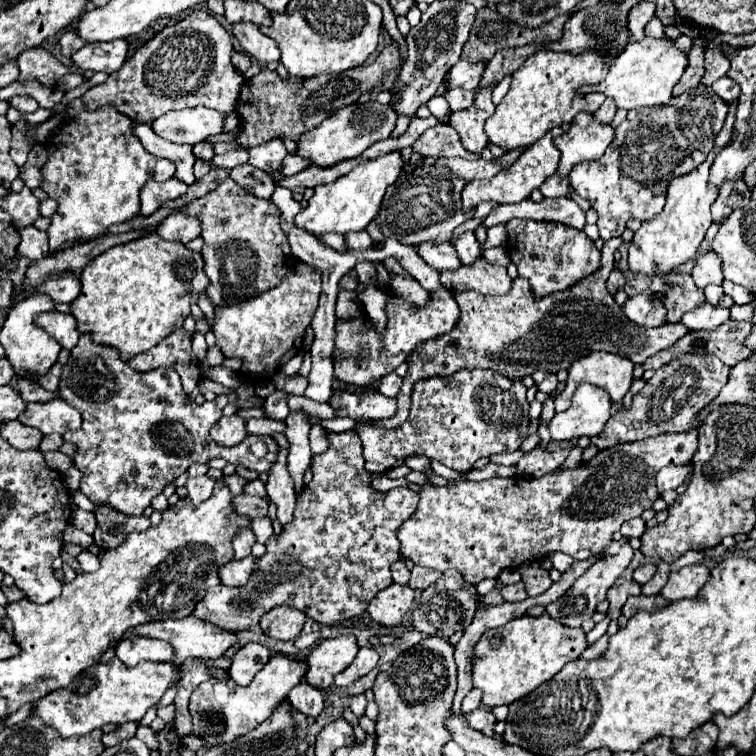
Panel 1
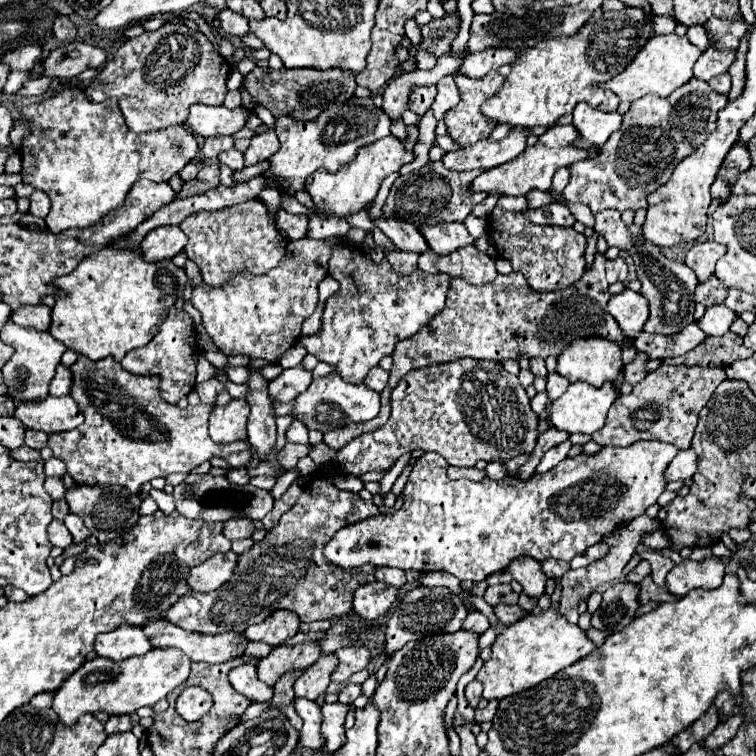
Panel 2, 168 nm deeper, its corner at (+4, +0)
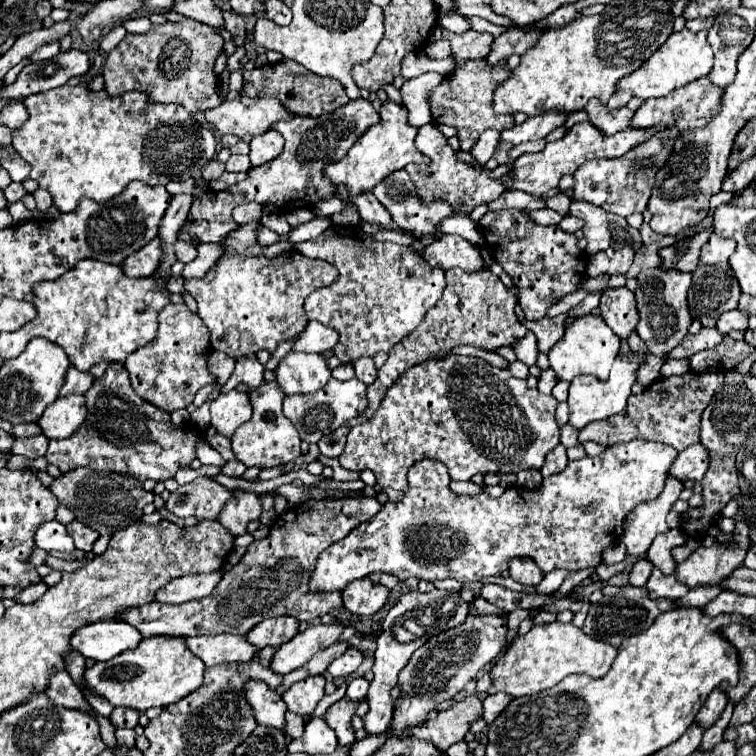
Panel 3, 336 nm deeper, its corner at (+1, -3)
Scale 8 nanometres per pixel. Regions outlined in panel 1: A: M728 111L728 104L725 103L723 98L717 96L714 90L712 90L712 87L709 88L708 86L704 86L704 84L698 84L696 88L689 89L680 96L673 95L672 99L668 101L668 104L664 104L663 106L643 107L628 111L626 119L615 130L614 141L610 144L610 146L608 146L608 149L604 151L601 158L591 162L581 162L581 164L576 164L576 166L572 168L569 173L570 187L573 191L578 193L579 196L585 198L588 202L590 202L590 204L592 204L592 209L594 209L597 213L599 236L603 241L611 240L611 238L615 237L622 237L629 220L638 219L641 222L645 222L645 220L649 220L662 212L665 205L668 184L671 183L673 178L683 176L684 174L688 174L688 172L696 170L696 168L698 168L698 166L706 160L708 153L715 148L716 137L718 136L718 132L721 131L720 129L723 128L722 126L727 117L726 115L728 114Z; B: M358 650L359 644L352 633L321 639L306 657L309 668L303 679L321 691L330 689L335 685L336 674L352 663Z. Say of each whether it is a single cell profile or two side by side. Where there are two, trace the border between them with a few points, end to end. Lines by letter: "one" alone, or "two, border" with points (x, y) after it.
A: one
B: one

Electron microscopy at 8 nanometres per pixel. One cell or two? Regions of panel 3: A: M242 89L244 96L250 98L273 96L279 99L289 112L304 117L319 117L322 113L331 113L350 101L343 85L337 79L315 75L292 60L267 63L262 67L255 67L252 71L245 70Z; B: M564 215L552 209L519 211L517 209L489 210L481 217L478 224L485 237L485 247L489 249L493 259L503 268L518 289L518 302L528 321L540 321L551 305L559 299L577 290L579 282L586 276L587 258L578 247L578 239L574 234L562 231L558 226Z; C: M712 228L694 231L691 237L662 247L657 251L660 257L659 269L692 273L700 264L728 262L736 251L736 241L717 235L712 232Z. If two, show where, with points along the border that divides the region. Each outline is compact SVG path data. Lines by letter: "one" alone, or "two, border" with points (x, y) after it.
A: one
B: two, border (523, 213), (541, 225), (557, 226)
C: two, border (712, 232), (707, 242), (701, 248), (699, 254), (700, 263)

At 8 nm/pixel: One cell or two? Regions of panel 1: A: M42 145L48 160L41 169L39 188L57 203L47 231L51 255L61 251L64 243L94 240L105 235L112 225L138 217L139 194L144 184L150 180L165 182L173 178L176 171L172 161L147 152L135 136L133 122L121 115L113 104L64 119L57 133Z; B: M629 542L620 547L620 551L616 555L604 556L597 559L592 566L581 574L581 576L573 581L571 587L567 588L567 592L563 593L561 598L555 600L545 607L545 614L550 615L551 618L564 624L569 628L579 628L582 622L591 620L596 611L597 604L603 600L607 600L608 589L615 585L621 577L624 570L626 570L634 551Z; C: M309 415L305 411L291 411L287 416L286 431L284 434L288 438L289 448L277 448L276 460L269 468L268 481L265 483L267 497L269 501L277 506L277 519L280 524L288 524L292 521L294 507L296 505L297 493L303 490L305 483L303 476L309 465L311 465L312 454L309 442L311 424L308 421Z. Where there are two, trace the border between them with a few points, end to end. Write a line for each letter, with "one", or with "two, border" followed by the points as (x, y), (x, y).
A: one
B: one
C: two, border (288, 448), (286, 469), (291, 475), (294, 489), (297, 492)

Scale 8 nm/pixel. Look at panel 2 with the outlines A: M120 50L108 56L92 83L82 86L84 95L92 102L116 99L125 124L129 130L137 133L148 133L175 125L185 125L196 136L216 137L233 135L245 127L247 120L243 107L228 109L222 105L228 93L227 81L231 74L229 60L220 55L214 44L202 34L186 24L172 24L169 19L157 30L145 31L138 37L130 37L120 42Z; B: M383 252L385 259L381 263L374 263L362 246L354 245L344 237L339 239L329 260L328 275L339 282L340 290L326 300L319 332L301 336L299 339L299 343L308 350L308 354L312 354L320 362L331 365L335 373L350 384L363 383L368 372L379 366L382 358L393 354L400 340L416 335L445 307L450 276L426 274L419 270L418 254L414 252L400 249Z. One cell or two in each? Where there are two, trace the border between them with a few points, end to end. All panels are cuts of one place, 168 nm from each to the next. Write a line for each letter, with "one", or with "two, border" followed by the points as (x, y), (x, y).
A: two, border (221, 105), (210, 105), (201, 102), (193, 103), (188, 108), (183, 124)
B: two, border (385, 258), (389, 265), (399, 273), (407, 274), (418, 270)

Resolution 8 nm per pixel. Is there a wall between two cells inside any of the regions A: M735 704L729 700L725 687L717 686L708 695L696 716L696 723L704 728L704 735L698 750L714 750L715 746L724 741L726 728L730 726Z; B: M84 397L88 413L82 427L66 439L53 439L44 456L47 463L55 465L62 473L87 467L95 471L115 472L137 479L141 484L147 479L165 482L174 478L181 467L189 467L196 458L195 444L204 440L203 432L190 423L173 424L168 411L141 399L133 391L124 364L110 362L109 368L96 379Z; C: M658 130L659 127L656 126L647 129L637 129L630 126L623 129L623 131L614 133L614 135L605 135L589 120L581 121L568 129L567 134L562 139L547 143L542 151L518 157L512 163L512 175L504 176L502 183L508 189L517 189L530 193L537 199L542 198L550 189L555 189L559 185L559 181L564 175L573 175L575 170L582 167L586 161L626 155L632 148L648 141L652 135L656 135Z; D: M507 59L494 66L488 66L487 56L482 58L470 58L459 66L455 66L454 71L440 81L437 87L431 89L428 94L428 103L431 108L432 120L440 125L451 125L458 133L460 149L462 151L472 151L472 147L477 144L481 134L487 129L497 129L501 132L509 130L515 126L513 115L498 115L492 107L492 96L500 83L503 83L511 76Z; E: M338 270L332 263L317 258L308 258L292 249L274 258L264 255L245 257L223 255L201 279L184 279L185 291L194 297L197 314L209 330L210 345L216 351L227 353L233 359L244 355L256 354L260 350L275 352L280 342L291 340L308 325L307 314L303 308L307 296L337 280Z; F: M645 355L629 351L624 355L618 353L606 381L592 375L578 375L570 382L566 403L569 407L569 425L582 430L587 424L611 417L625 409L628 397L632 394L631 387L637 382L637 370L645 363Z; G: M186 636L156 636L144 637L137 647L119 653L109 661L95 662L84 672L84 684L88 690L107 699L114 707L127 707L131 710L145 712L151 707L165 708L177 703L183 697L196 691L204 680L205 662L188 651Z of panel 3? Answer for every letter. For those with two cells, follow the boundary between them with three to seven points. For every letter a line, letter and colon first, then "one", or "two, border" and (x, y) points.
A: two, border (729, 700), (718, 717), (704, 730)
B: one
C: one
D: one
E: one
F: one
G: one

